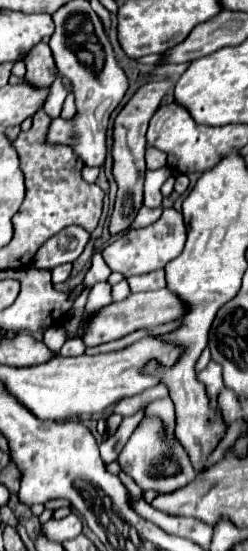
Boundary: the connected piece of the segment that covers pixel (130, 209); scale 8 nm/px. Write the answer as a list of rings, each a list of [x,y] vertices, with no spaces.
[[[166,76],[162,80],[150,80],[144,86],[140,86],[134,96],[126,102],[126,106],[118,112],[116,120],[114,120],[114,130],[112,130],[112,174],[114,180],[118,184],[118,192],[116,192],[116,204],[114,204],[114,212],[110,218],[110,234],[112,236],[120,236],[126,232],[126,228],[130,226],[130,222],[134,220],[138,208],[142,206],[142,188],[144,188],[144,174],[146,174],[146,166],[144,166],[144,148],[146,148],[146,126],[152,118],[152,114],[156,112],[156,108],[160,106],[162,98],[168,94],[168,90],[174,86],[174,78]]]

